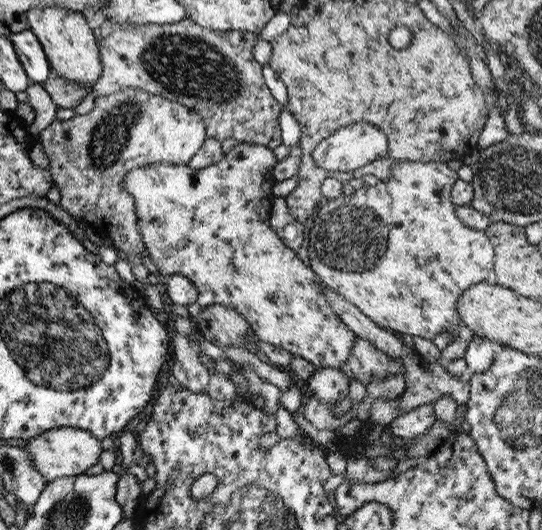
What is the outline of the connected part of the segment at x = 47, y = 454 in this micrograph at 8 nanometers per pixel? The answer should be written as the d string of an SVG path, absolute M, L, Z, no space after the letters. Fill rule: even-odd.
M57 428L26 440L25 447L22 449L31 457L36 471L49 482L62 476L84 474L89 467L99 461L100 453L102 453L100 442L86 431L76 428Z

